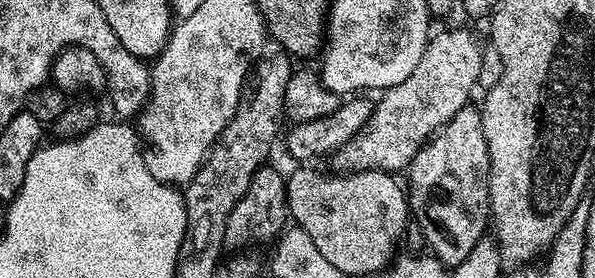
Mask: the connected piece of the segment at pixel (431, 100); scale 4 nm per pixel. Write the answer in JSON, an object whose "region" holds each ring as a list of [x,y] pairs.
{"region":[[[441,31],[432,36],[429,40],[428,47],[425,48],[423,57],[419,61],[419,65],[415,65],[415,69],[411,72],[407,78],[403,81],[399,81],[394,87],[388,88],[384,92],[385,95],[381,100],[376,100],[371,117],[367,121],[364,131],[360,131],[359,134],[353,138],[348,139],[346,143],[341,144],[340,147],[336,148],[332,152],[331,158],[333,158],[333,163],[338,172],[341,173],[352,173],[354,171],[388,171],[390,173],[398,173],[397,171],[404,172],[408,168],[409,164],[413,162],[414,157],[419,153],[419,149],[423,144],[428,143],[442,127],[447,125],[447,121],[451,121],[451,117],[455,117],[455,113],[459,113],[459,109],[463,109],[470,102],[469,94],[473,91],[473,86],[476,88],[478,86],[479,80],[481,78],[481,53],[483,47],[482,44],[477,44],[477,39],[469,31]]]}

